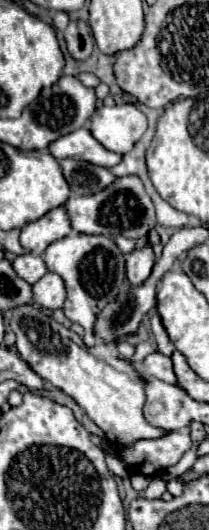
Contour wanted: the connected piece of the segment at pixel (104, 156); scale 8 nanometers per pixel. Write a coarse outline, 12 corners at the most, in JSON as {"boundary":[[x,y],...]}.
{"boundary":[[88,127],[54,141],[56,159],[78,157],[114,167],[122,155],[102,147]]}

